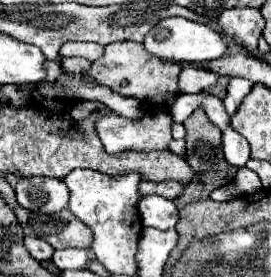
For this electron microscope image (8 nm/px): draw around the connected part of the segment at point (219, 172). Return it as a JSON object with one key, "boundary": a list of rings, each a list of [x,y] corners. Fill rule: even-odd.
{"boundary":[[[197,108],[185,122],[185,130],[187,130],[187,154],[185,154],[185,160],[197,170],[201,172],[201,180],[199,182],[191,182],[193,184],[193,196],[191,196],[191,202],[197,202],[201,198],[209,198],[209,194],[219,188],[219,186],[227,186],[235,180],[235,174],[237,174],[237,168],[233,168],[225,158],[223,158],[223,148],[221,148],[221,130],[215,128],[207,114]]]}

